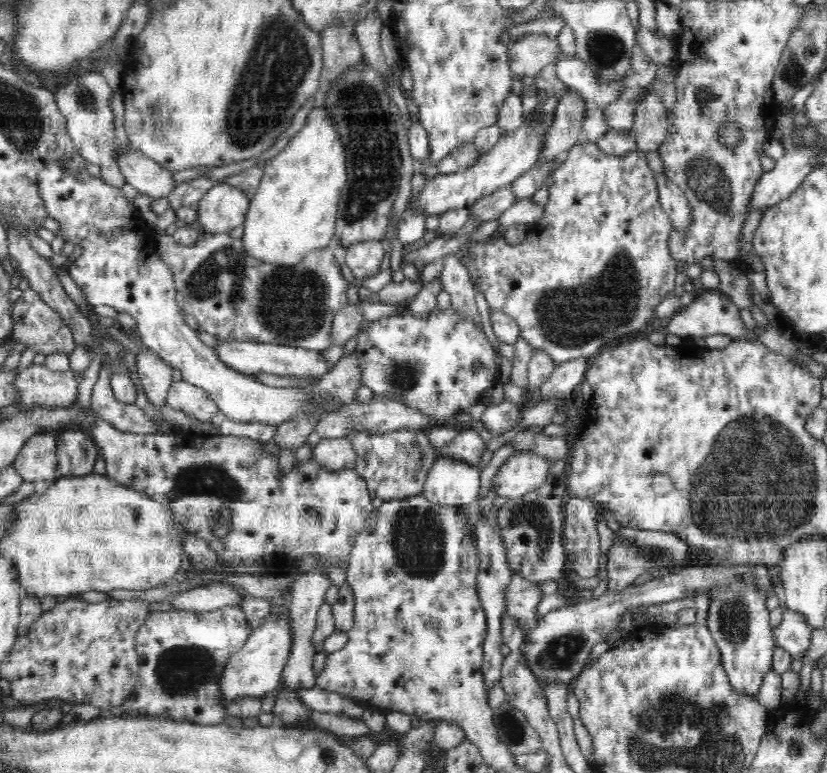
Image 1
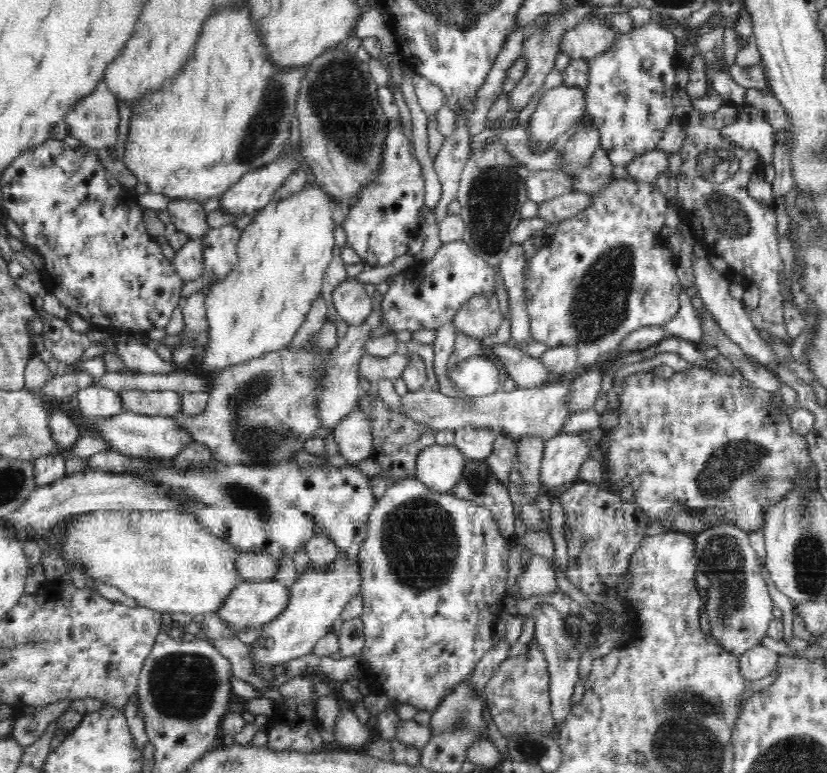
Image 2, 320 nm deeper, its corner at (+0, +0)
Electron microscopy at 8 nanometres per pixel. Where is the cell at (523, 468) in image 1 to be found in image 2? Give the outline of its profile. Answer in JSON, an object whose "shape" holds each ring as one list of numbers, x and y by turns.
{"shape":[[560,433,545,442,541,481,545,488,558,488,564,482,579,480,579,470,592,452,586,433]]}

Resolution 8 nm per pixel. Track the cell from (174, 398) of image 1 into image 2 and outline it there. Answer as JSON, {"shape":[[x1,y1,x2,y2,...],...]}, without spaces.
{"shape":[[126,389,118,393,124,411,151,417,172,417,180,410,181,398,174,391]]}

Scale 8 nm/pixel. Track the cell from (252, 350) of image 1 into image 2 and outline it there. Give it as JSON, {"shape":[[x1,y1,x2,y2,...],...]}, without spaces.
{"shape":[[404,350,386,358,367,354,362,356,358,364,358,373,360,373,358,378,366,378,372,383,381,378,388,378,394,382,397,378,403,378,402,374,408,364,410,364,410,355,406,355]]}

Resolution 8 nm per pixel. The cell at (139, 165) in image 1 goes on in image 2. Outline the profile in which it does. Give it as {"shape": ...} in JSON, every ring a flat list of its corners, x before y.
{"shape":[[171,199,165,212,171,216,180,232,187,234,189,239,197,238,202,241,202,236,208,234,211,226,206,222,206,212,202,205,190,199]]}

